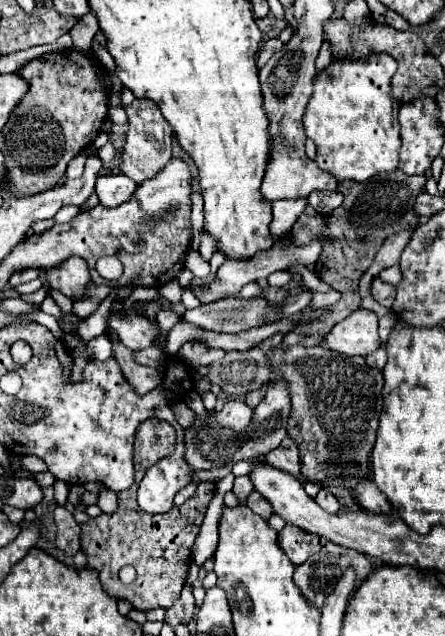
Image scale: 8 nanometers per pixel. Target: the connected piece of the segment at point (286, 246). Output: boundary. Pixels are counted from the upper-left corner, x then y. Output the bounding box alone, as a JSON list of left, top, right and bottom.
[194,205,326,303]

